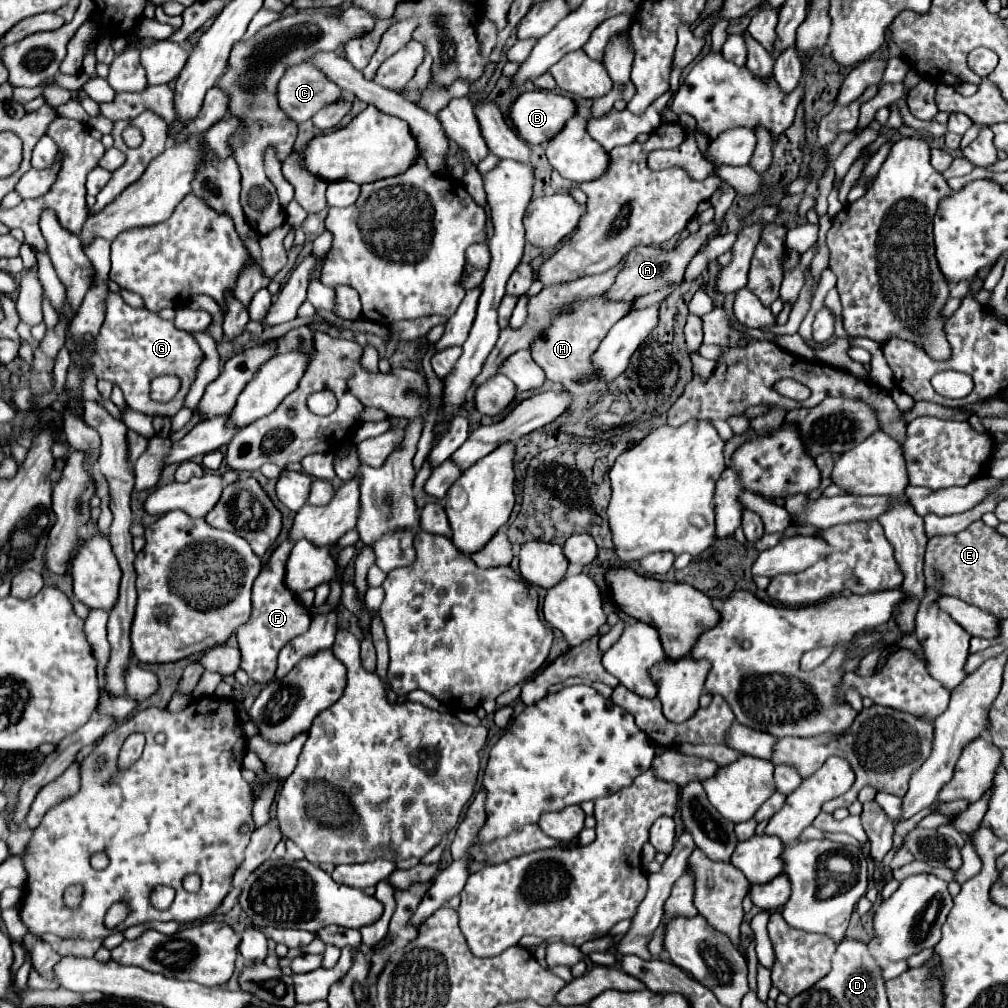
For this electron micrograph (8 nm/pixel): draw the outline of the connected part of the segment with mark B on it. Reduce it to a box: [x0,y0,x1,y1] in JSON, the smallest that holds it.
[511,91,577,145]

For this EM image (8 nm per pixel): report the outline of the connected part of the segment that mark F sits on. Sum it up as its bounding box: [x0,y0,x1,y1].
[235,539,311,685]

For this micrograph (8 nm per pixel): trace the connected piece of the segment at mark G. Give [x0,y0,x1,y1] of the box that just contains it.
[87,291,203,417]

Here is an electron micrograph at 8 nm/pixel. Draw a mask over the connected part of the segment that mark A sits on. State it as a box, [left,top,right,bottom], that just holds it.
[603,221,719,303]

